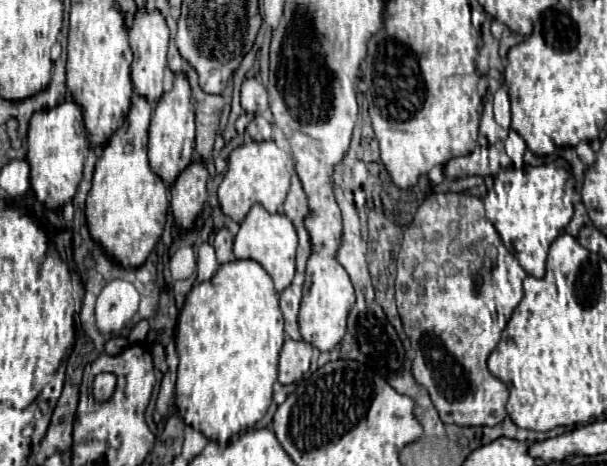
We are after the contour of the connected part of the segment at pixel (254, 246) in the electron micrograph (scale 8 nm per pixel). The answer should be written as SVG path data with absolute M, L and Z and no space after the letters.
M253 205L235 237L233 253L237 259L257 261L273 277L275 291L281 293L293 281L295 275L295 249L297 249L297 233L293 229L293 223L283 213L271 215L261 205Z

